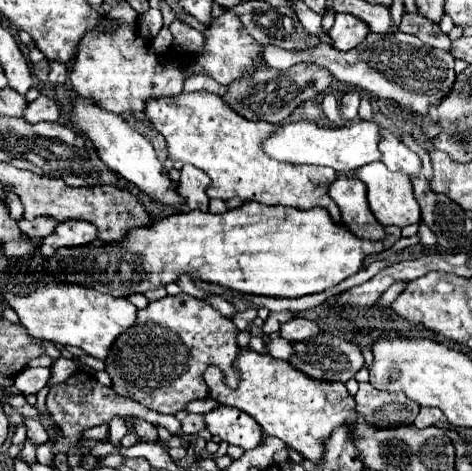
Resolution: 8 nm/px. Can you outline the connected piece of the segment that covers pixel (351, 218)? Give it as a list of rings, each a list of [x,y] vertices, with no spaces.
[[[337,172],[335,182],[329,186],[329,196],[341,210],[343,224],[359,238],[383,240],[385,232],[367,206],[367,186],[359,178]]]

